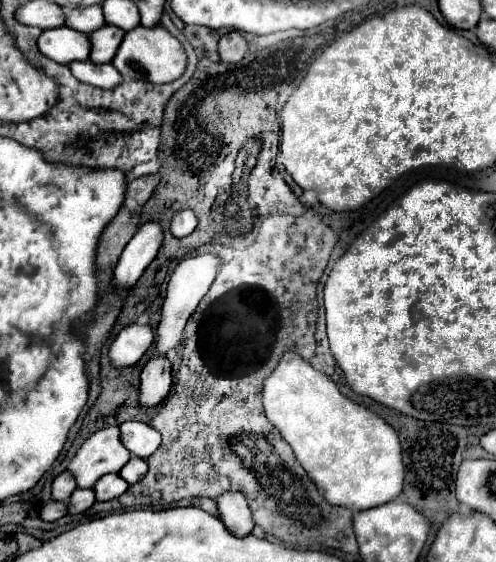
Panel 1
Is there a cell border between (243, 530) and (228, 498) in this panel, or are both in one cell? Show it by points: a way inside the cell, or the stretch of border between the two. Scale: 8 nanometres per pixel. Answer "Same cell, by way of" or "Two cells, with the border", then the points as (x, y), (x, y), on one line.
Same cell, by way of (234, 514)

